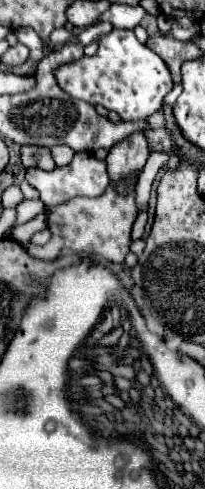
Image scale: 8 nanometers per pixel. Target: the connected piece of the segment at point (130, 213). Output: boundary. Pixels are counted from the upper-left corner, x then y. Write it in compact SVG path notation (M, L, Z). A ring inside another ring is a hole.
M108 187L104 195L100 195L98 199L78 197L48 209L48 229L52 233L52 239L42 247L26 245L26 251L38 259L56 259L60 249L68 247L76 253L98 255L110 263L124 263L130 251L130 243L132 243L130 233L136 217L138 217L136 193L130 191L130 195L118 195L114 187Z

